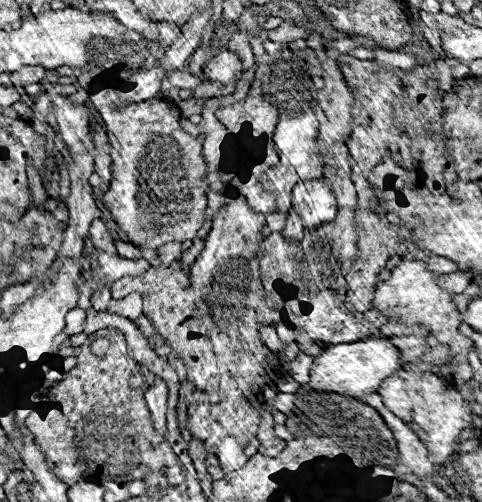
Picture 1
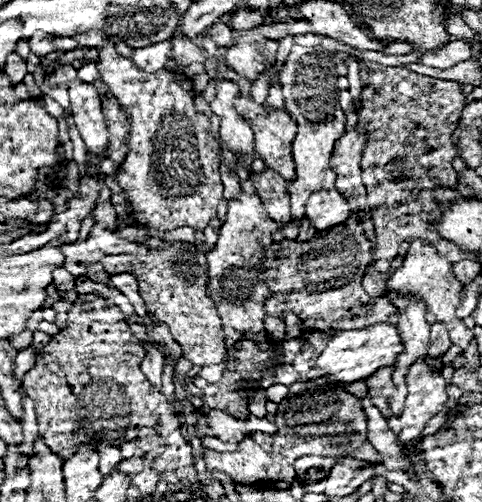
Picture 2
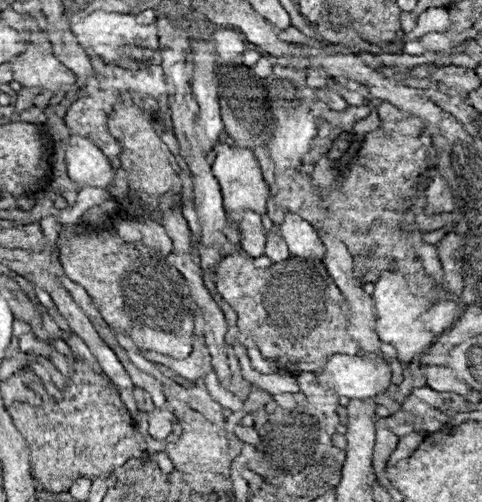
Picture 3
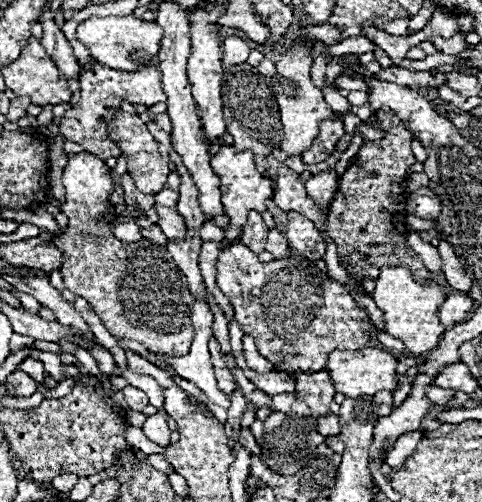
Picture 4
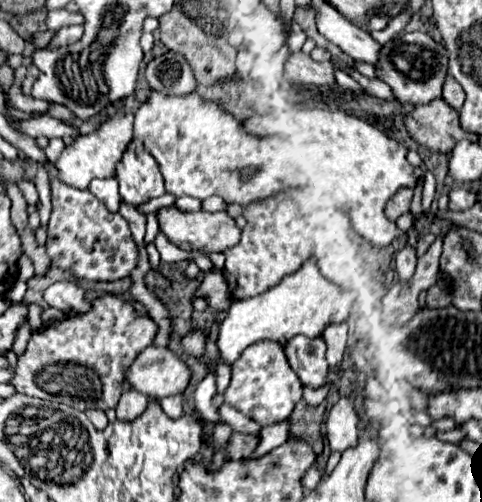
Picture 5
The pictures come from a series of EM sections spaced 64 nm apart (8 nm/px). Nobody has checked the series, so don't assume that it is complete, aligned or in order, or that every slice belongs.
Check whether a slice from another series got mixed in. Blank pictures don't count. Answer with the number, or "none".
5

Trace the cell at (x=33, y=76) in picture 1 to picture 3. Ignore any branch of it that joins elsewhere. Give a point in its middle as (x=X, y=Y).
(x=5, y=74)

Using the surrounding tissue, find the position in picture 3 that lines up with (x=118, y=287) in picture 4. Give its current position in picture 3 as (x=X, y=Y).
(x=118, y=282)

